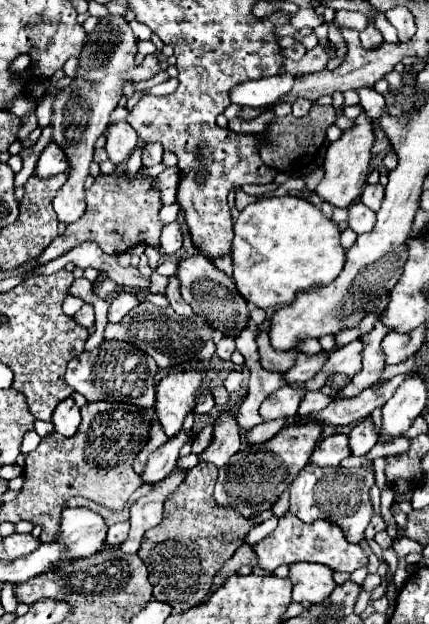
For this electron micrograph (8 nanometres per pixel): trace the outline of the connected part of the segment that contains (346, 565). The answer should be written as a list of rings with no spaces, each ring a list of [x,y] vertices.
[[[290,513],[280,517],[278,527],[268,537],[258,541],[254,545],[254,551],[258,555],[258,565],[266,571],[274,571],[280,565],[310,561],[310,563],[328,565],[332,571],[352,573],[358,567],[368,563],[368,557],[360,549],[360,545],[348,543],[344,539],[344,533],[340,531],[340,527],[336,527],[336,523],[328,523],[328,521],[322,521],[322,519],[318,519],[314,523],[304,523],[296,515],[290,515]]]

